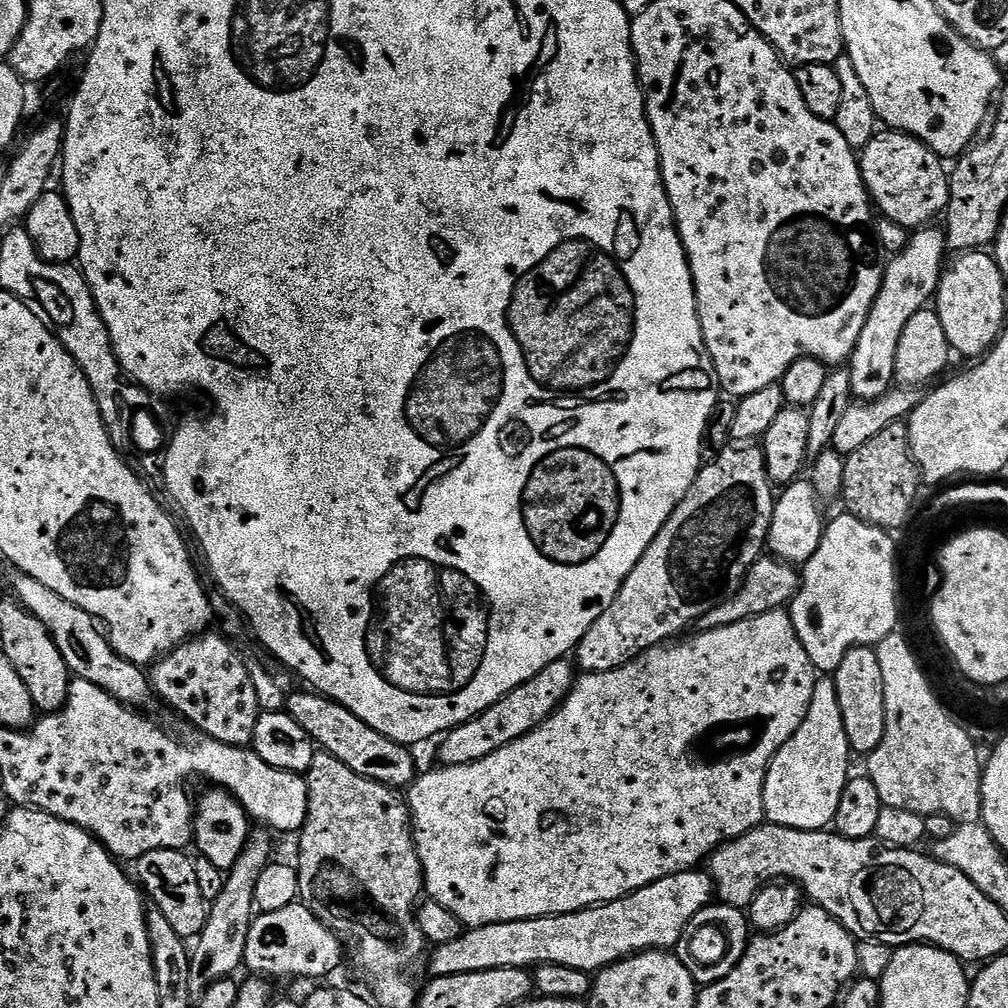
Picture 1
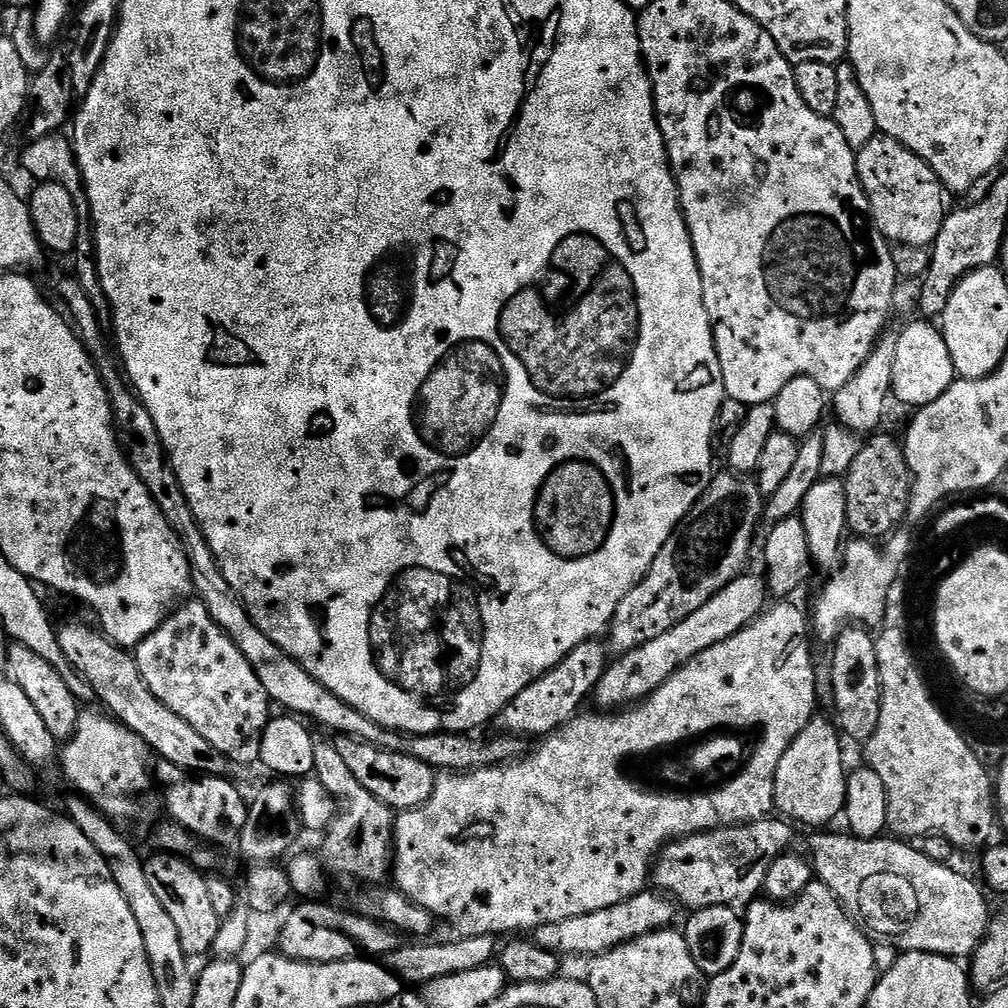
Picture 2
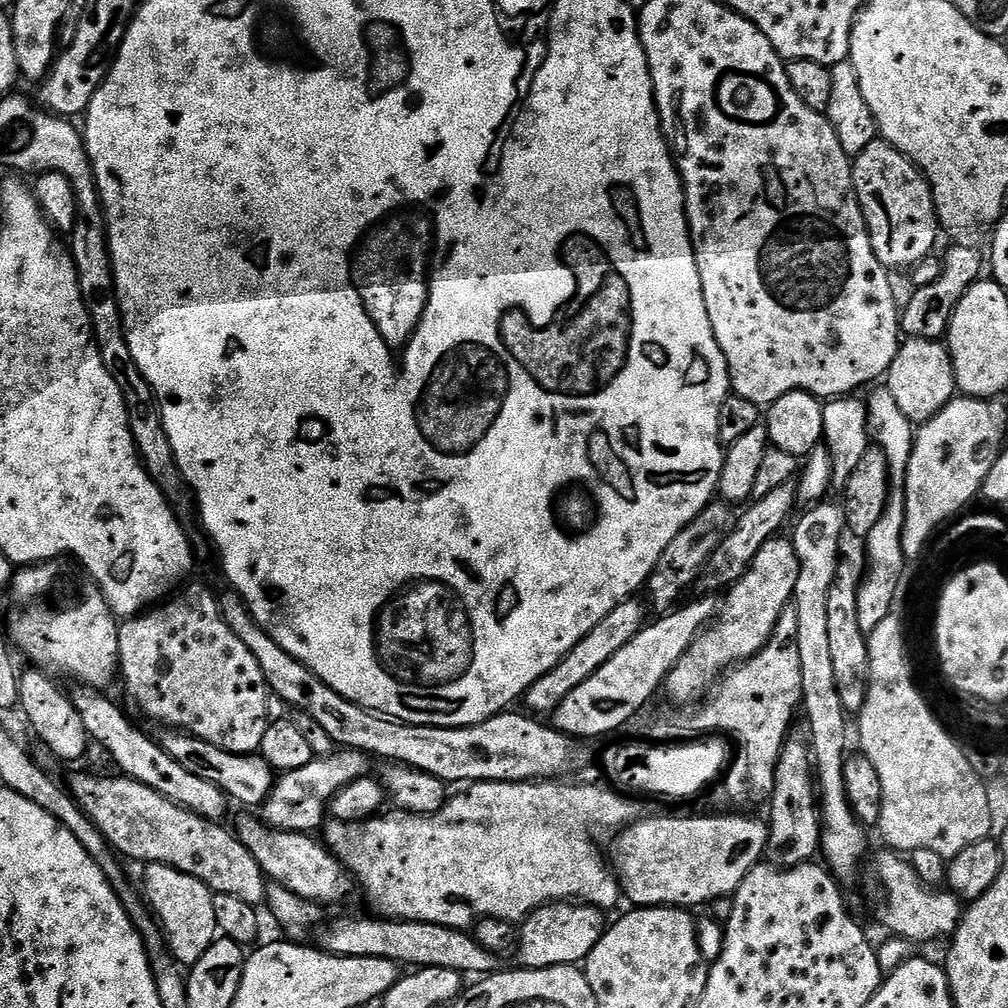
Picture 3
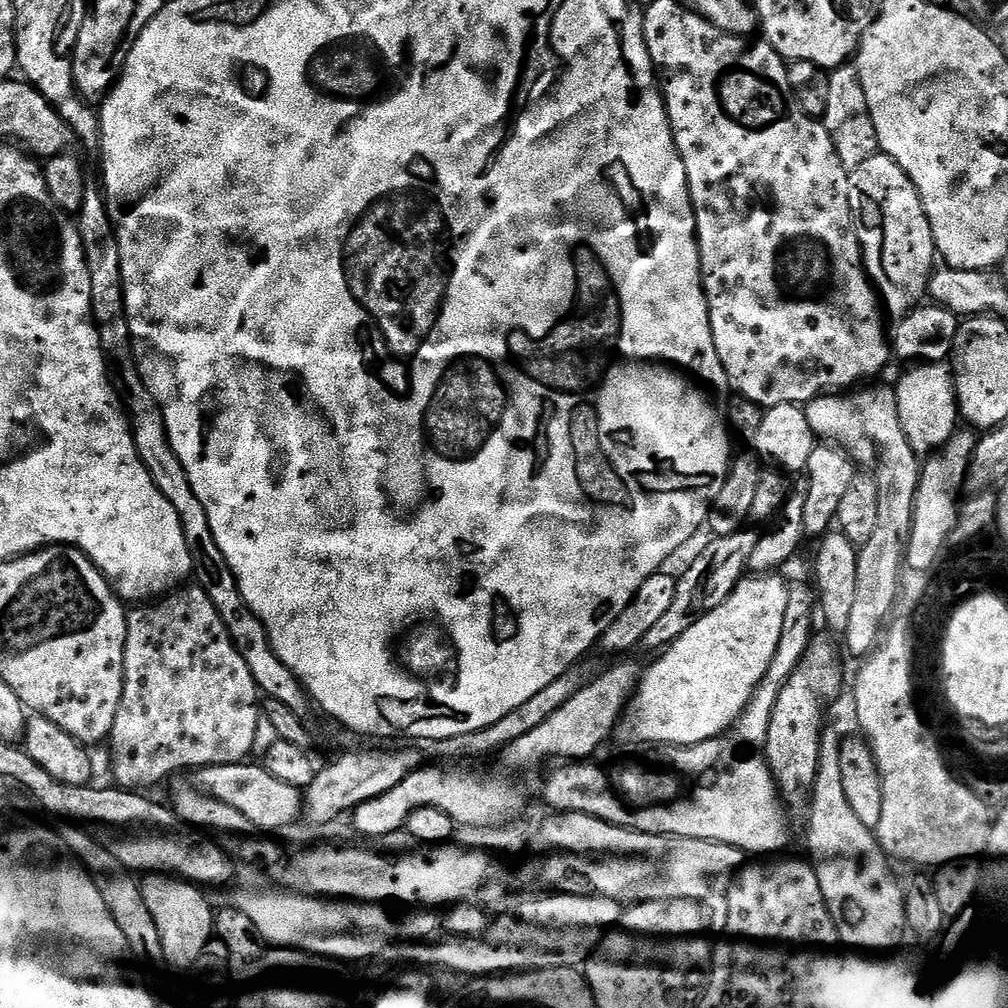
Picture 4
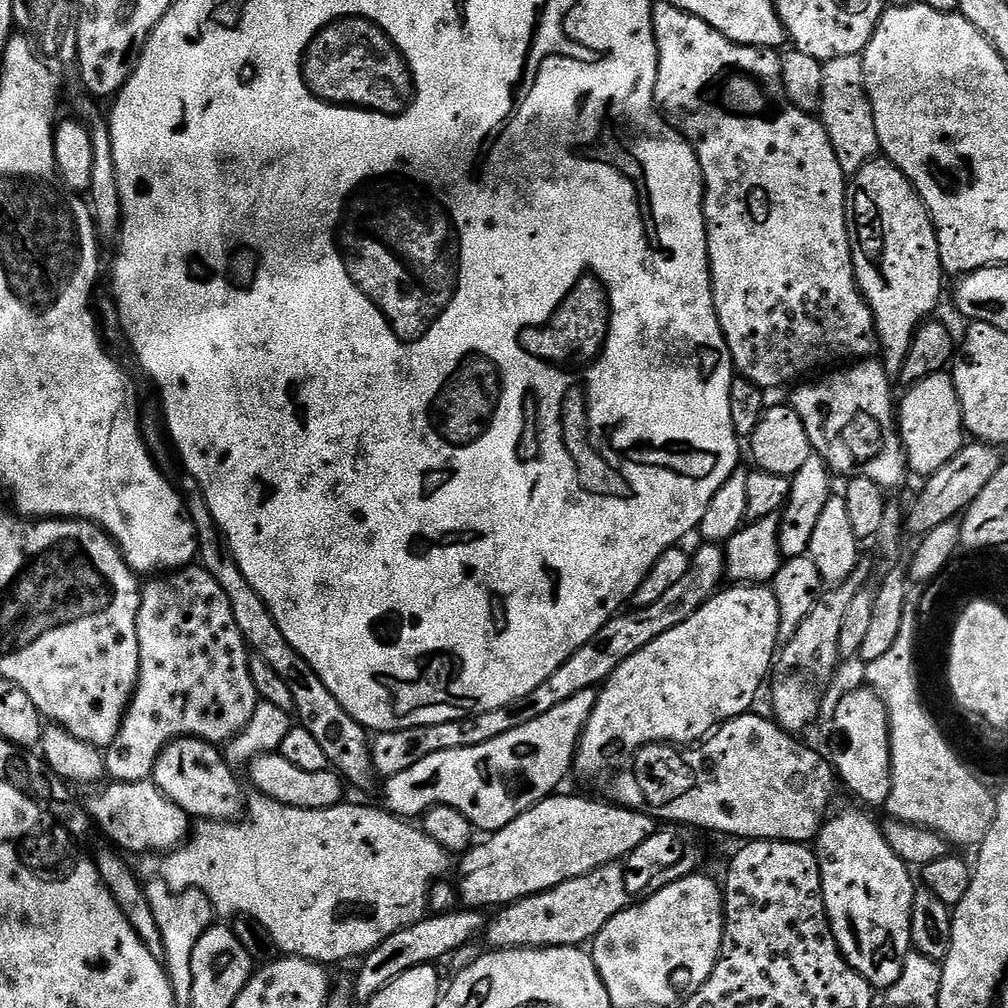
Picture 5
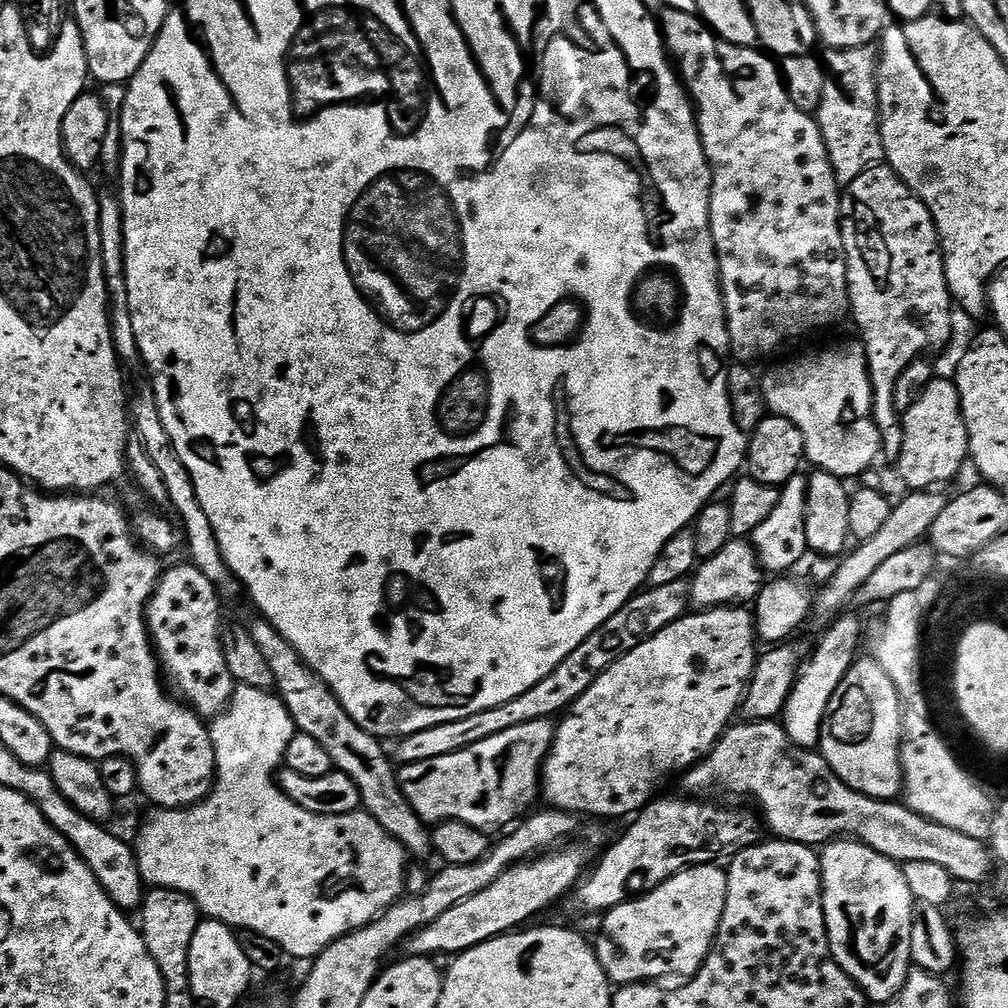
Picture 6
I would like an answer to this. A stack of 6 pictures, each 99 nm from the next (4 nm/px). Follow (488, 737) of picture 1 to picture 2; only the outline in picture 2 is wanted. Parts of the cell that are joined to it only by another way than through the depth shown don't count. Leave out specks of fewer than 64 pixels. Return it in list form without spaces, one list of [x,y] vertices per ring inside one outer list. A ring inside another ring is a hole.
[[[593,638],[574,646],[574,650],[570,650],[562,662],[558,662],[537,680],[531,680],[521,692],[510,698],[510,702],[506,702],[494,721],[495,727],[500,727],[497,729],[501,733],[517,738],[551,736],[563,724],[570,723],[581,711],[580,703],[595,693],[609,660],[610,652],[603,639]]]

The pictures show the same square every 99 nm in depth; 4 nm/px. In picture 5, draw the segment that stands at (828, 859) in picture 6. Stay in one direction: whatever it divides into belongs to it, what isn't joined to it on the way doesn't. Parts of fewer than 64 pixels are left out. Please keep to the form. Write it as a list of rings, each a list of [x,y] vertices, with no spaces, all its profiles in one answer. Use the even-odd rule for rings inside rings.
[[[840,812],[829,815],[814,841],[816,861],[822,878],[824,905],[836,945],[850,965],[873,989],[889,988],[898,980],[904,960],[912,948],[910,938],[910,910],[917,885],[912,884],[909,865],[905,864],[886,842],[881,825],[875,824],[864,812]]]

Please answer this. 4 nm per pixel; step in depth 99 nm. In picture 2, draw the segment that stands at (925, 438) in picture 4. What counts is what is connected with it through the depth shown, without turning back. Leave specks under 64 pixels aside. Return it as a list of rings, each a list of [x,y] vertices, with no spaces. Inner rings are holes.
[[[916,318],[913,324],[905,326],[896,336],[894,350],[894,378],[891,395],[896,396],[912,410],[917,410],[934,402],[949,390],[958,379],[954,362],[950,362],[950,350],[946,350],[946,338],[935,323],[924,318]]]

